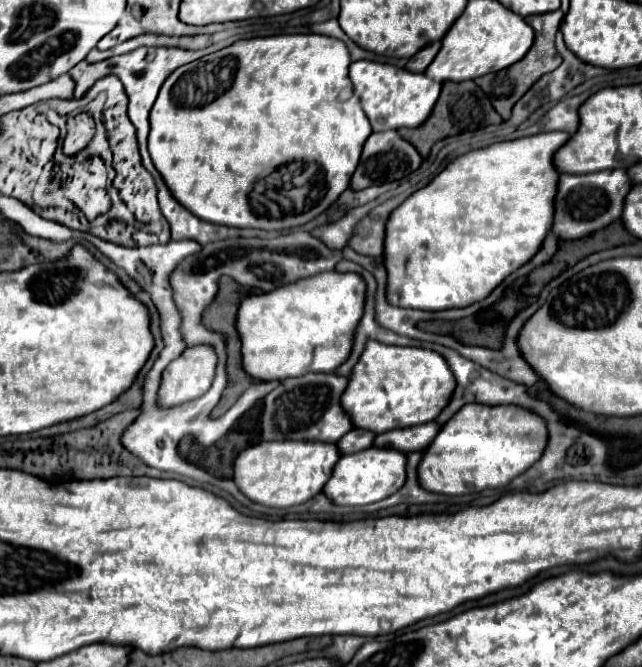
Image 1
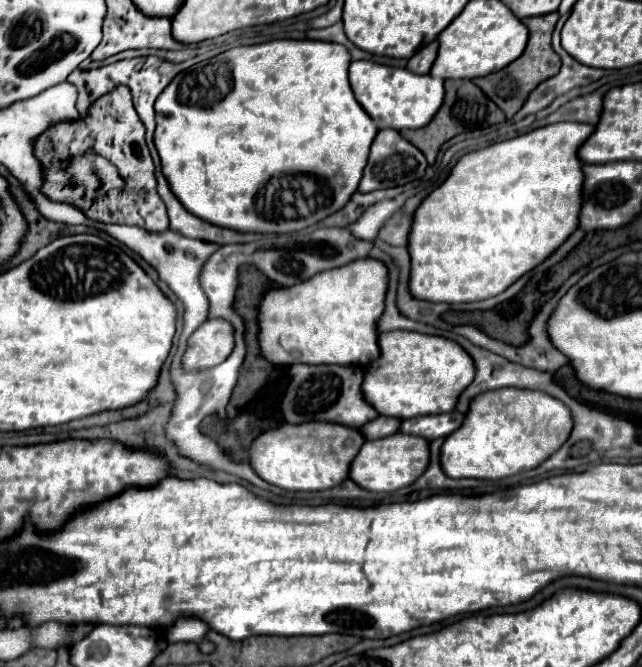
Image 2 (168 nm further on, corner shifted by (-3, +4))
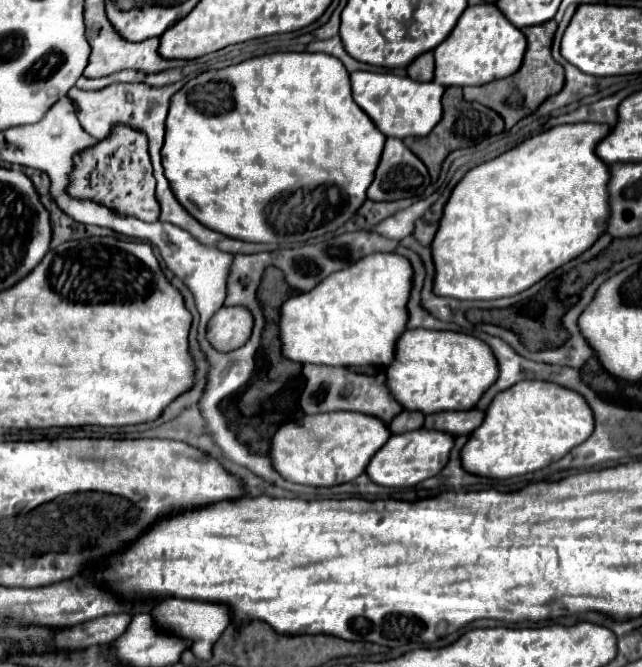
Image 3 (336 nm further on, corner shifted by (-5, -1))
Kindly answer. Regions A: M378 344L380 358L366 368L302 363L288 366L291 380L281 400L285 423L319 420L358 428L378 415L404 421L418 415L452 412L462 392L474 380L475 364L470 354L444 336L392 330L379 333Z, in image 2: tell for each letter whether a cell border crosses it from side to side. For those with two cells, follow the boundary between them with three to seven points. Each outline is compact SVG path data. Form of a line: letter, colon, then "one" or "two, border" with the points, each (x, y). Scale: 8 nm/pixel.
A: two, border (366, 368), (361, 383), (362, 393), (379, 414)

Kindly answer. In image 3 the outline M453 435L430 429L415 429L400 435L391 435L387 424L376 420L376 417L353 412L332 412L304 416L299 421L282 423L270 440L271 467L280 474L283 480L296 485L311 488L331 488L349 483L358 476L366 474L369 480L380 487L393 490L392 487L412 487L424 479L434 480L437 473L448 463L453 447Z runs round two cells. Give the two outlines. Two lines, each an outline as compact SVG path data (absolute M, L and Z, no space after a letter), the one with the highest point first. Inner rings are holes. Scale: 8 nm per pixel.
M353 412L322 413L304 416L299 421L282 423L270 440L268 456L271 467L280 474L283 480L315 489L331 488L352 482L358 476L365 474L368 462L384 446L389 437L391 433L388 431L387 424L376 420L376 417Z
M415 429L400 435L391 435L384 446L370 461L365 474L369 480L380 487L393 490L392 487L412 487L424 479L434 480L437 473L448 463L453 447L453 435L430 429Z

